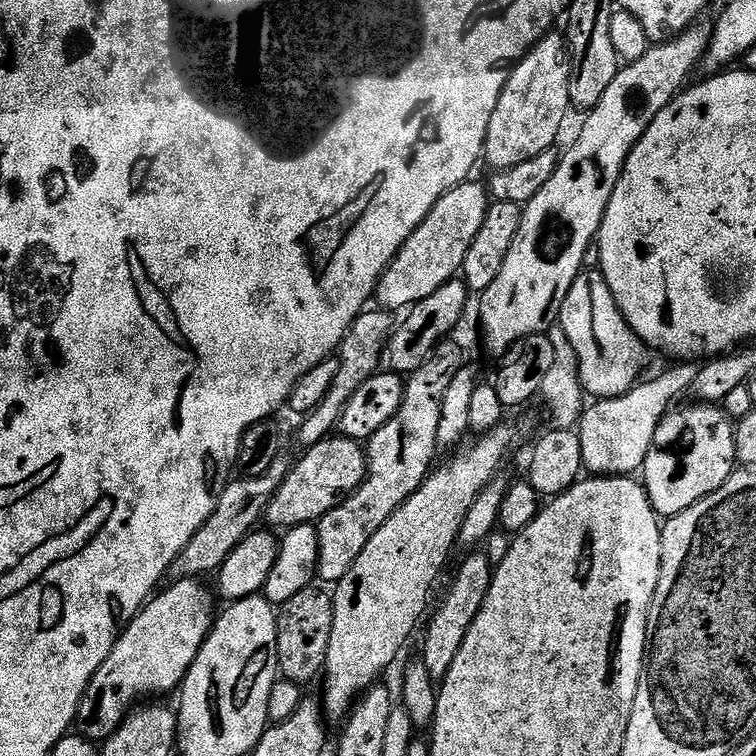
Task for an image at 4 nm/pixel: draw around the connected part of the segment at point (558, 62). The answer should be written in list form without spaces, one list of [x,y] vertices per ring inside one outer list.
[[[556,30],[545,34],[518,61],[508,73],[494,114],[490,114],[483,155],[489,169],[513,168],[521,162],[530,162],[530,158],[538,158],[538,154],[557,143],[555,140],[564,128],[564,119],[572,104],[568,89],[571,73],[572,54],[568,51],[568,41]]]

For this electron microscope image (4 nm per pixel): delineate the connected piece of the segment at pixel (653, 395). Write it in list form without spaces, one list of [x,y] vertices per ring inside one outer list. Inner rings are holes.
[[[684,360],[675,364],[678,365],[658,378],[637,383],[627,394],[614,399],[597,399],[585,409],[578,431],[587,473],[595,476],[627,476],[643,469],[646,454],[657,441],[655,438],[658,437],[660,423],[671,409],[670,404],[684,392],[687,393],[694,378],[701,373],[701,361]]]

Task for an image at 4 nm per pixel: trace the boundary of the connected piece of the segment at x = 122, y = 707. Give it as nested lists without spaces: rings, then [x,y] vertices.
[[[196,578],[178,580],[169,585],[168,589],[165,587],[159,594],[153,595],[136,616],[124,625],[120,635],[116,637],[114,650],[110,650],[110,658],[102,662],[98,674],[94,674],[94,678],[86,686],[82,702],[76,711],[74,725],[75,731],[85,740],[103,742],[114,735],[133,705],[140,702],[135,700],[140,700],[143,696],[160,698],[163,692],[175,693],[183,685],[194,658],[198,658],[198,650],[202,650],[206,638],[212,633],[212,626],[218,615],[218,600],[213,589],[209,585],[208,589],[204,582]]]

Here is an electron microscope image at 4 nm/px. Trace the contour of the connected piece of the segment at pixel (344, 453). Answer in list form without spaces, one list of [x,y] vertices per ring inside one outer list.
[[[339,434],[317,440],[320,441],[292,469],[287,469],[283,482],[268,497],[266,524],[268,520],[269,529],[287,530],[294,526],[319,522],[364,481],[364,476],[368,473],[368,457],[361,441]]]

